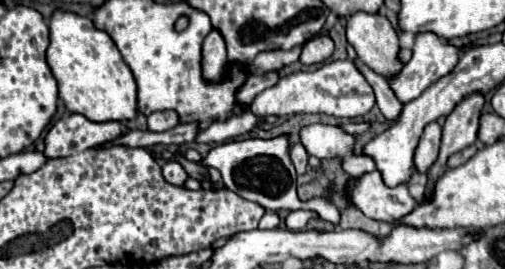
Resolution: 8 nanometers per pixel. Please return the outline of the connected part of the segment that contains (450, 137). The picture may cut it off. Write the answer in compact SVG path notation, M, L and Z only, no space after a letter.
M477 91L473 95L467 95L445 117L441 151L439 151L437 163L429 171L429 185L433 185L437 181L437 177L439 177L441 169L445 167L445 161L449 155L477 143L477 131L479 131L479 119L481 119L483 105L485 105L485 95L481 95L481 91Z

